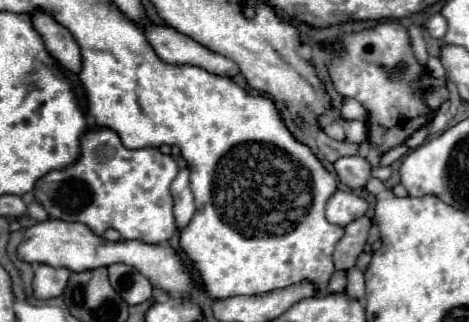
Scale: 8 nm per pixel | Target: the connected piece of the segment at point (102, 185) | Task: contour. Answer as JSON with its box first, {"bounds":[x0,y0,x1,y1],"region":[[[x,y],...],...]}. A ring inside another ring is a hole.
{"bounds":[34,127,178,243],"region":[[[94,127],[86,131],[80,139],[80,157],[70,167],[50,171],[46,177],[42,177],[36,187],[34,195],[36,201],[46,209],[50,219],[60,221],[76,221],[88,225],[96,235],[102,235],[106,229],[116,229],[122,239],[140,239],[150,243],[164,243],[176,233],[176,221],[174,221],[174,199],[170,195],[170,183],[174,181],[178,173],[178,165],[170,155],[162,155],[156,147],[144,147],[144,149],[126,149],[120,141],[120,137],[108,129],[108,127]],[[110,145],[116,149],[114,157],[106,159],[106,163],[98,163],[96,149]]]}

